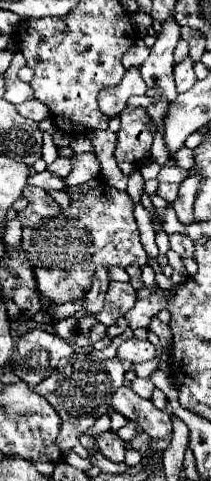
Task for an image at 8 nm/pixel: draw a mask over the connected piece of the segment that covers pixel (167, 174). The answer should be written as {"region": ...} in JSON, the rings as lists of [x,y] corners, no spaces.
{"region":[[[163,166],[157,178],[159,180],[185,180],[185,174],[187,174],[187,170],[175,170],[171,166]]]}

